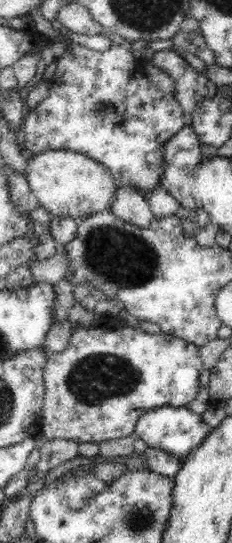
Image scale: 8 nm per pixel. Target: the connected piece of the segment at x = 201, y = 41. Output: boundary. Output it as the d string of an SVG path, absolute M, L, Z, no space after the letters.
M186 16L171 40L177 48L184 49L203 60L206 67L216 65L213 51L207 47L199 21L195 20L195 17Z

